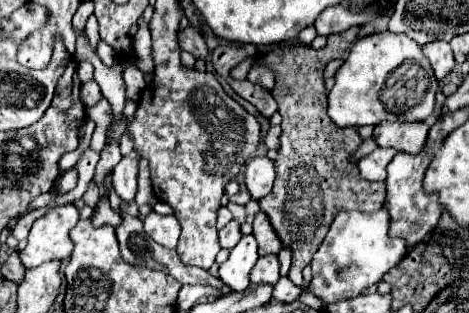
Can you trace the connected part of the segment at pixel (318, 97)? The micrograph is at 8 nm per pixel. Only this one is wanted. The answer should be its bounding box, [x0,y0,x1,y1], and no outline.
[254,27,384,285]

